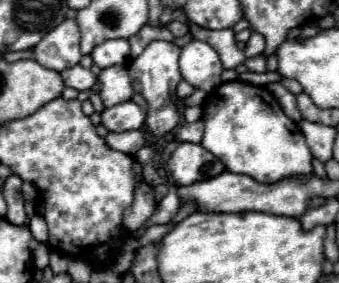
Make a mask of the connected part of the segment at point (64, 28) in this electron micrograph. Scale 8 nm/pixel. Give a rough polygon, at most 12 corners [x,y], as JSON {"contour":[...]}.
{"contour":[[62,21],[36,47],[34,59],[64,71],[82,59],[80,29]]}

